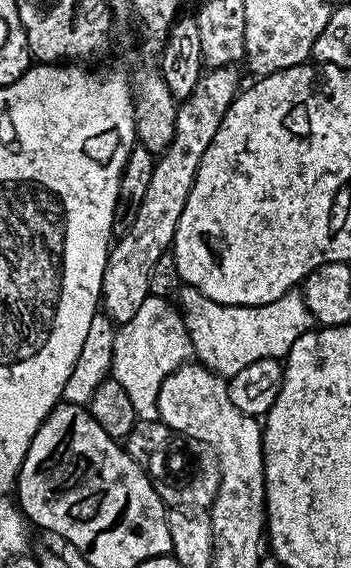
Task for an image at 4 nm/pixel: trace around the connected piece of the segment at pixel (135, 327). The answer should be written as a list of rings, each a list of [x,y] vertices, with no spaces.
[[[151,294],[136,310],[135,317],[115,331],[112,378],[124,386],[138,419],[154,421],[160,418],[158,398],[163,382],[194,357],[194,347],[181,311],[171,301]]]

